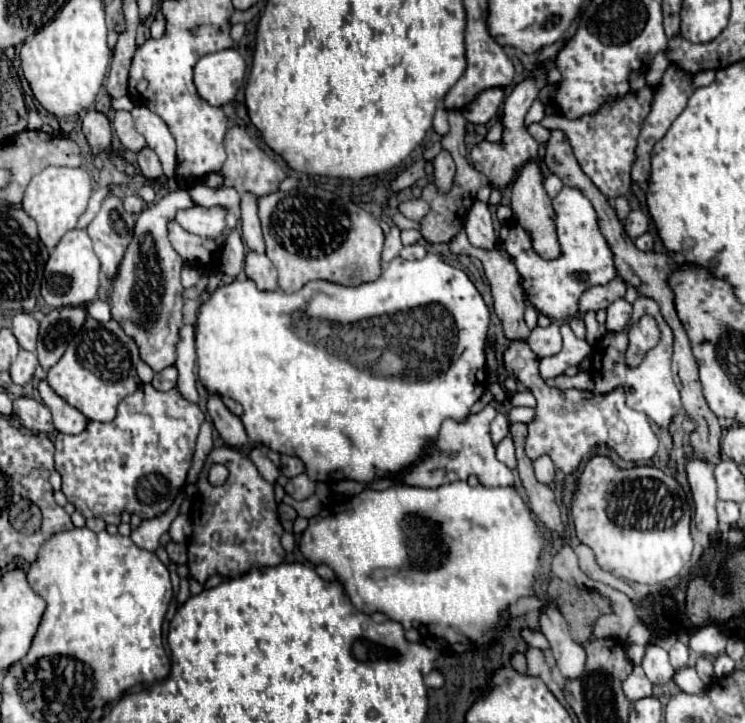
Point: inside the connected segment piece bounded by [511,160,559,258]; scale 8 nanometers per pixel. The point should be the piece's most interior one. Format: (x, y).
(532, 207)

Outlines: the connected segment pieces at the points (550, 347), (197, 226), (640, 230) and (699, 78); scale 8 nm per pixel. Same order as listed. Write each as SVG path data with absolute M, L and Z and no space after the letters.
M551 322L547 328L535 328L531 330L531 336L527 340L527 344L531 346L531 350L539 356L553 356L561 350L561 334L559 334L559 324Z
M191 206L191 208L179 210L175 216L175 222L183 226L187 232L203 238L219 238L227 226L225 210L219 206L213 206L213 208Z
M631 210L625 222L625 232L635 240L637 236L645 234L649 230L649 218L642 210Z
M703 70L703 72L697 72L697 74L691 78L691 84L693 84L695 88L699 88L699 86L709 86L709 84L713 82L713 78L715 78L715 72L713 72L713 70Z

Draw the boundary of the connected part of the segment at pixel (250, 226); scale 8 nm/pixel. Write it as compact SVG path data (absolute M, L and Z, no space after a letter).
M243 194L241 198L241 222L243 222L243 242L251 252L265 254L265 242L259 226L259 216L257 216L257 196Z

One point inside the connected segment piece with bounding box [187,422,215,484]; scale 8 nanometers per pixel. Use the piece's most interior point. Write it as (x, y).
(205, 441)

